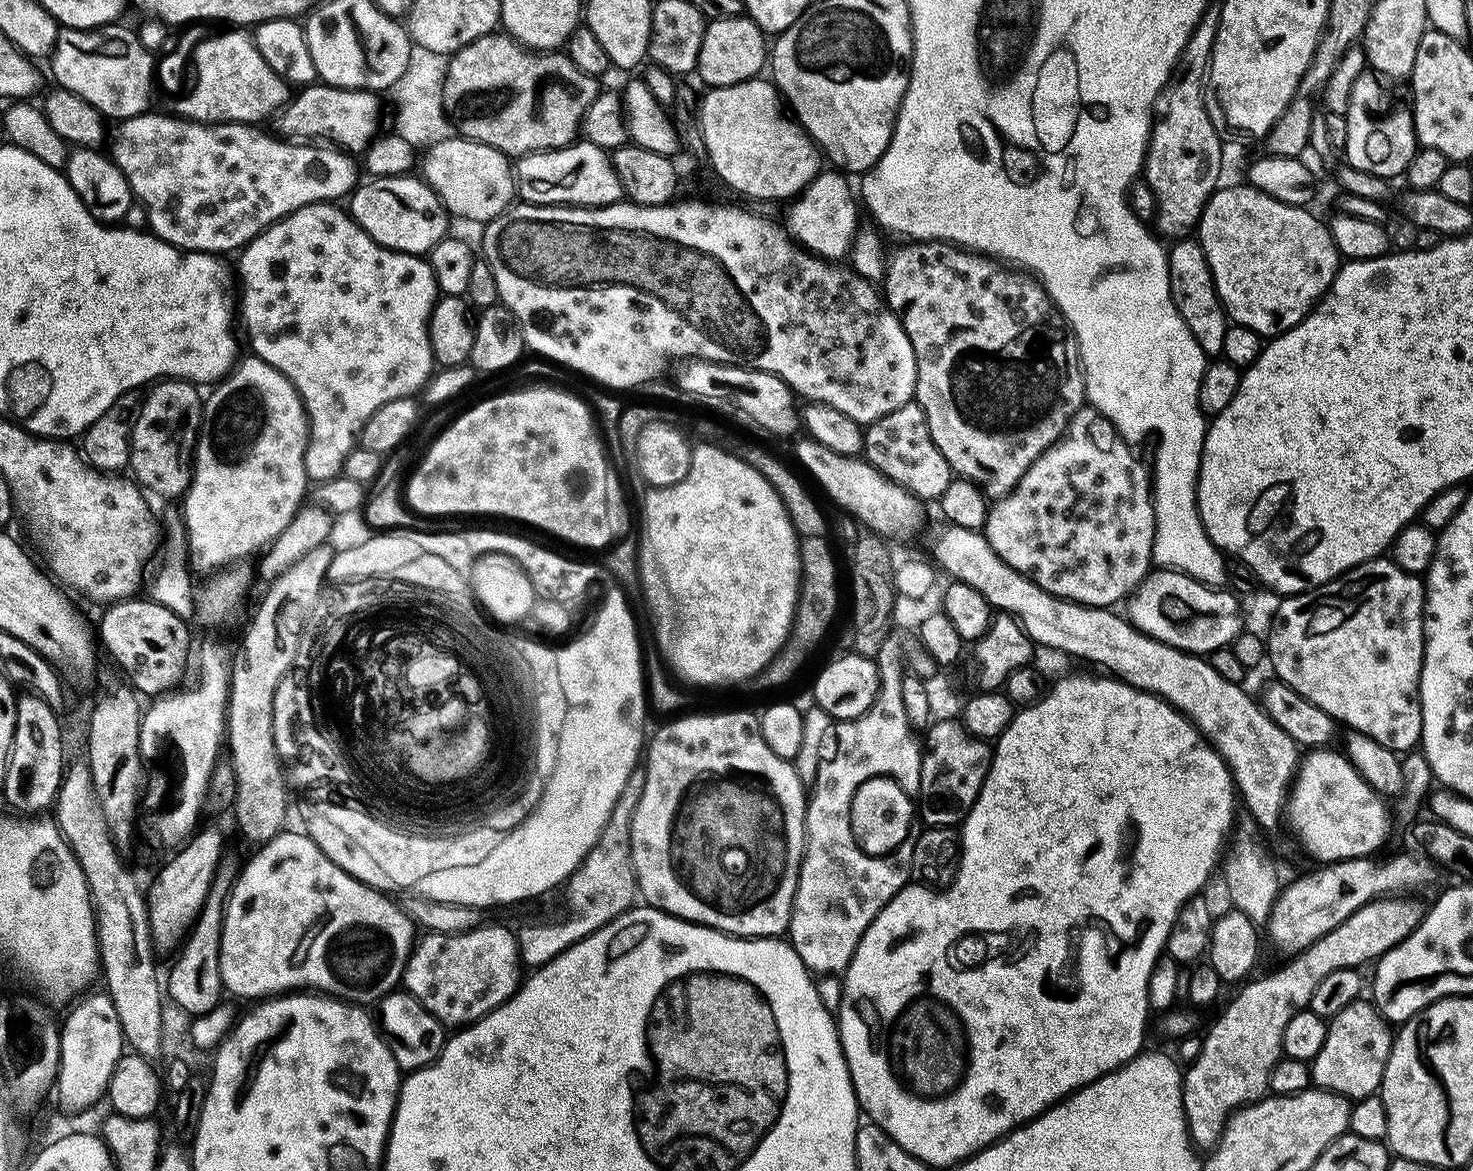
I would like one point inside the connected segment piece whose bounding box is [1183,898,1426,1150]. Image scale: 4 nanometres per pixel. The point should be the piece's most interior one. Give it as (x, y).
(1240, 1051)

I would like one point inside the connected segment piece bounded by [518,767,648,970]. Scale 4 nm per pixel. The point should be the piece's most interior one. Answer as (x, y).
(604, 888)

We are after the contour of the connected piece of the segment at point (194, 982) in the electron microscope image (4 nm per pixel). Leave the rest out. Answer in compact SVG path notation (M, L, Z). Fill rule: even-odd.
M223 865L218 871L211 892L207 896L207 902L204 903L203 912L189 933L169 980L166 980L166 994L169 1001L171 998L170 1002L175 1007L192 1018L205 1016L214 1011L224 998L220 968L221 936L224 933L225 910L236 877L236 870L228 865Z

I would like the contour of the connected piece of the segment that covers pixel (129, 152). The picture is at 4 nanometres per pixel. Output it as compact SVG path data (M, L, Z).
M145 114L135 116L129 120L119 121L115 125L116 137L111 137L110 157L118 166L118 170L122 170L122 174L126 176L132 187L133 197L142 205L147 223L152 223L151 231L160 239L173 244L176 248L181 248L183 252L205 252L211 256L223 257L224 252L236 252L239 248L247 249L251 245L254 238L258 238L264 229L271 228L273 224L286 217L294 215L298 210L309 208L311 204L322 204L325 202L340 202L340 199L351 197L361 183L362 168L359 163L356 164L351 155L343 150L337 150L332 146L313 146L308 142L289 142L287 139L281 138L271 131L263 132L265 129L260 126L250 124L195 124L193 120L182 120L175 114L169 116L152 116L153 114Z

